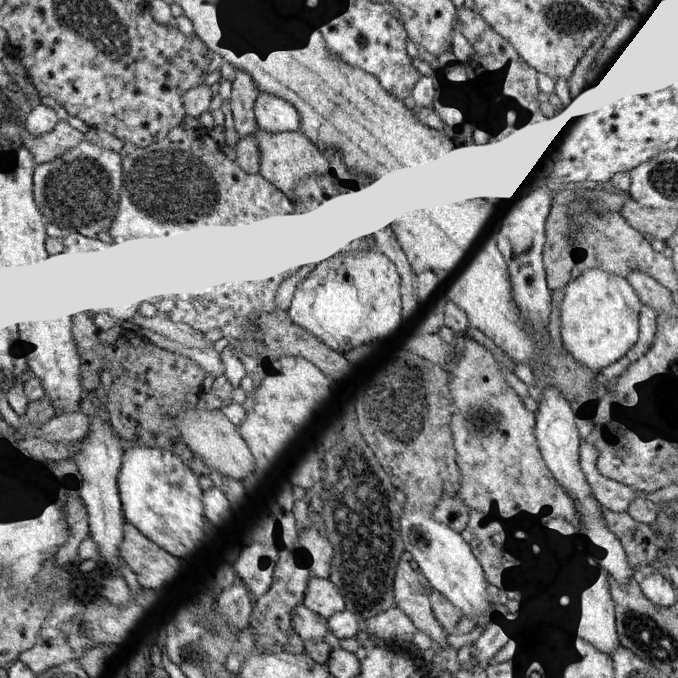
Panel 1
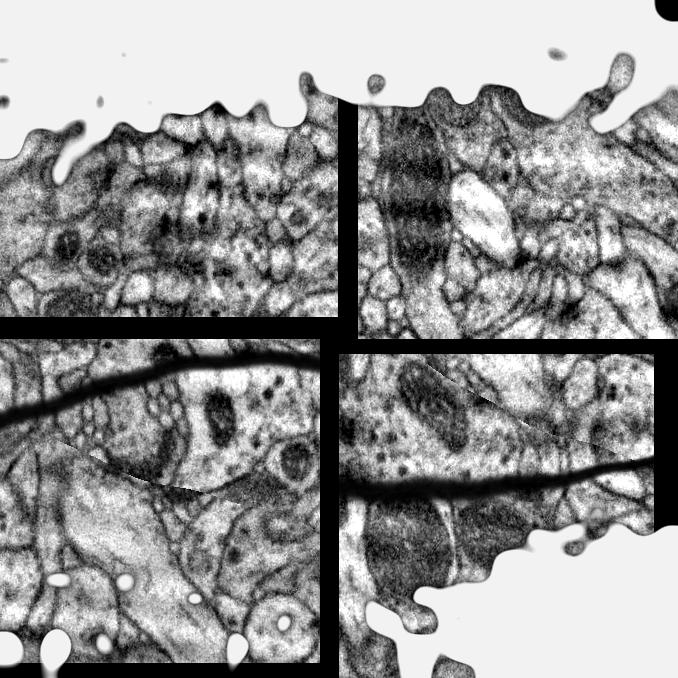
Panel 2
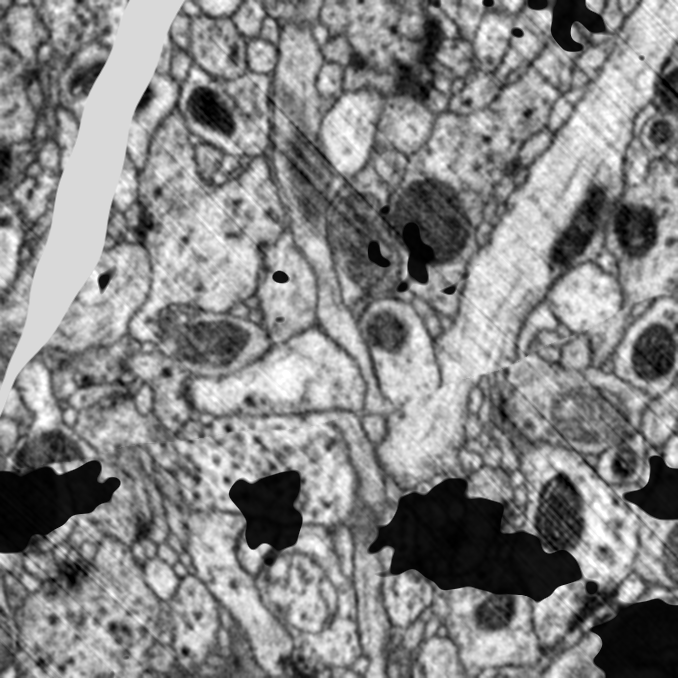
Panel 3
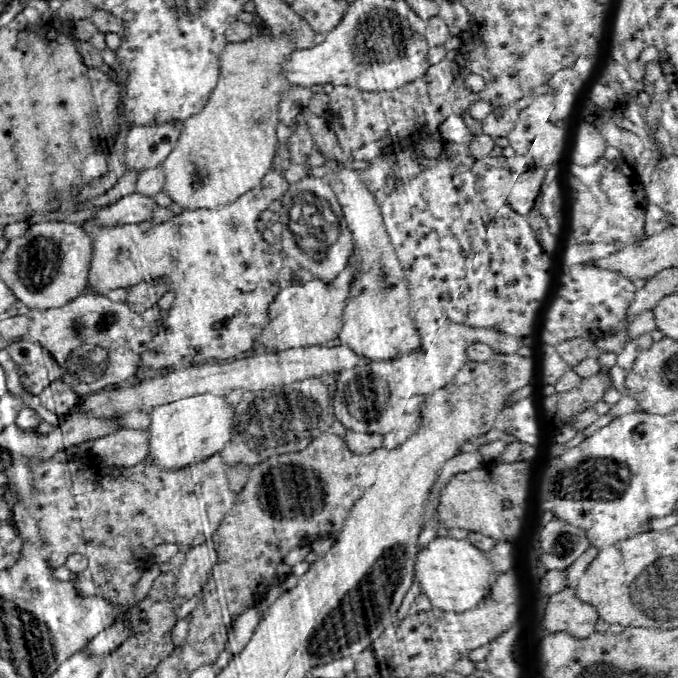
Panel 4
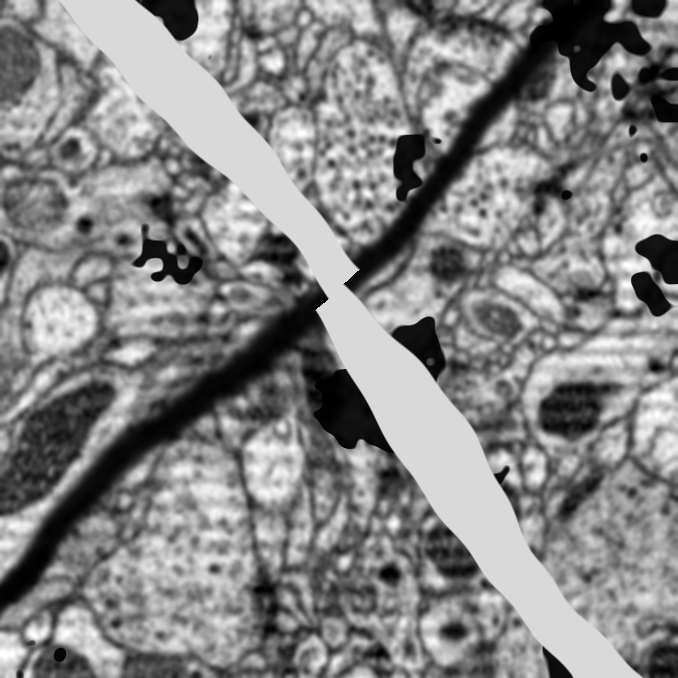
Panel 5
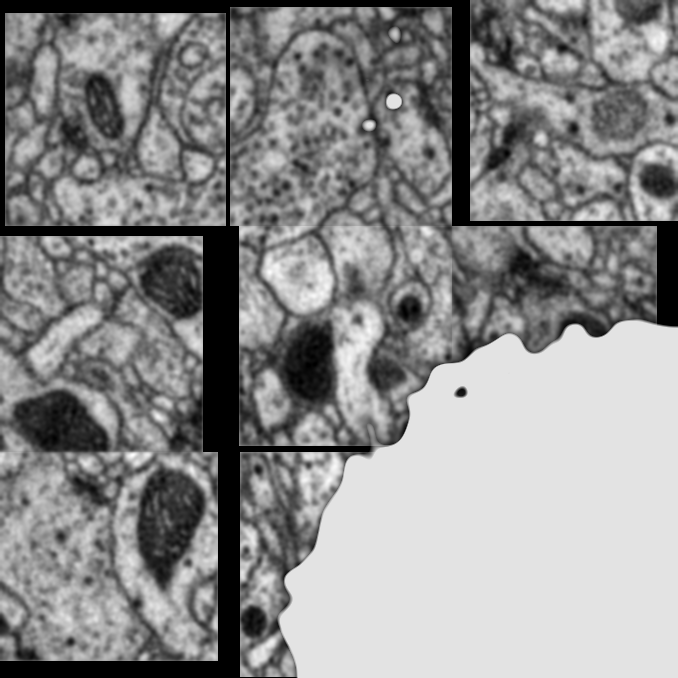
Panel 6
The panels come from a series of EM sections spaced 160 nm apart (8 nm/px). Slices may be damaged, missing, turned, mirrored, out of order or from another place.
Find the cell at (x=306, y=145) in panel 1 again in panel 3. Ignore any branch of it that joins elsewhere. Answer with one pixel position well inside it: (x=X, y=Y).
(x=213, y=536)

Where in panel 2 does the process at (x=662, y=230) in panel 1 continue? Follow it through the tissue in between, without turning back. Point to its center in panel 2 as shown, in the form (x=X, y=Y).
(x=300, y=513)

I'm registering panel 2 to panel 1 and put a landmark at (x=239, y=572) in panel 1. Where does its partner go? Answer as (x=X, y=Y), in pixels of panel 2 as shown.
(x=290, y=214)

